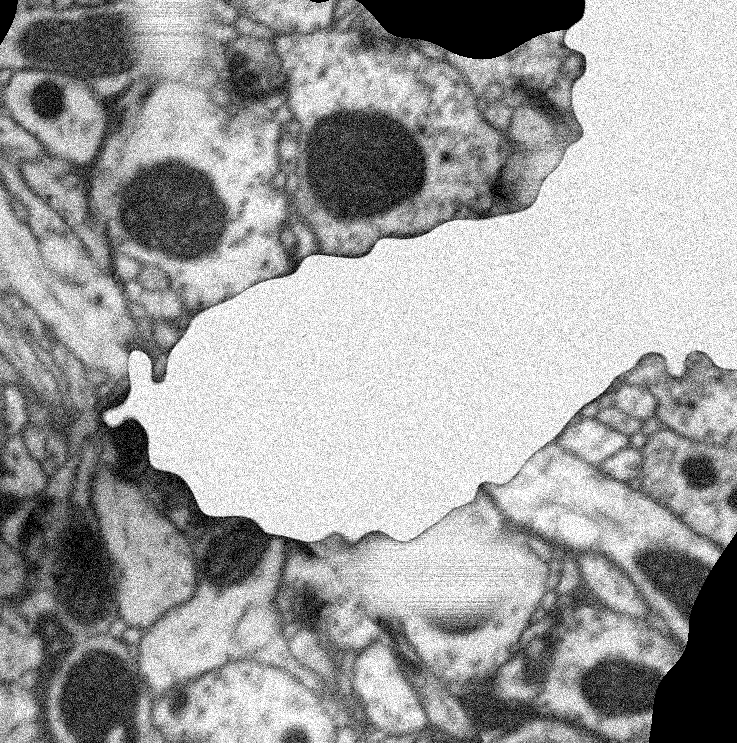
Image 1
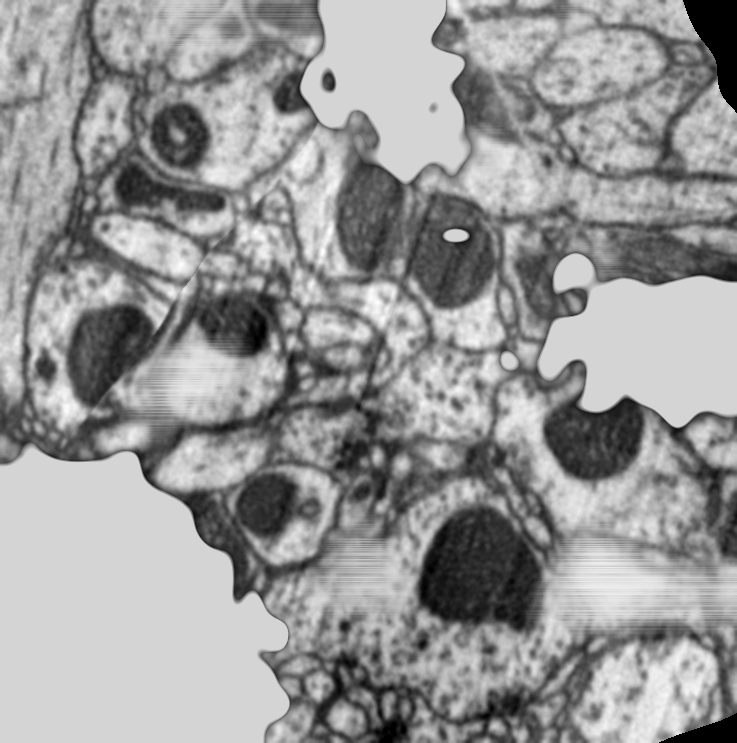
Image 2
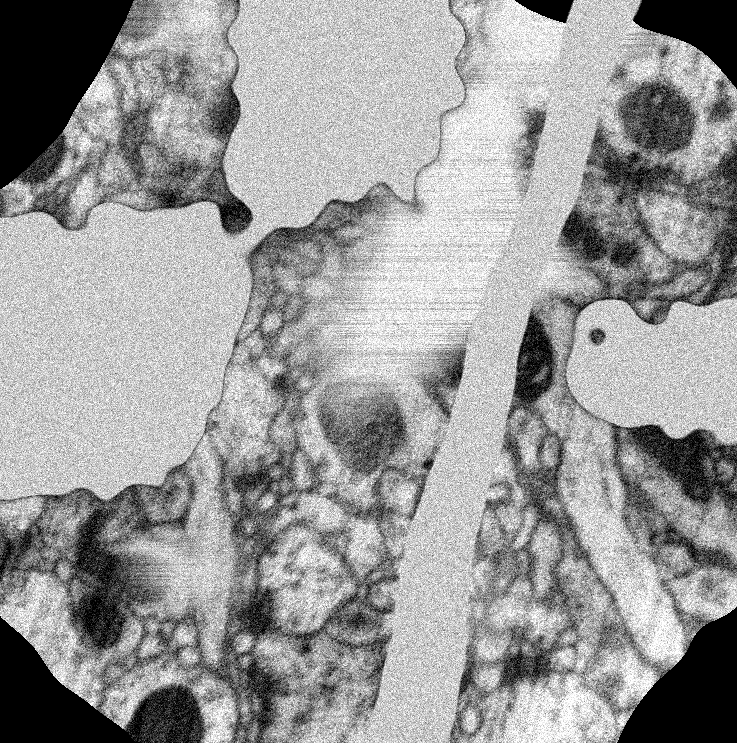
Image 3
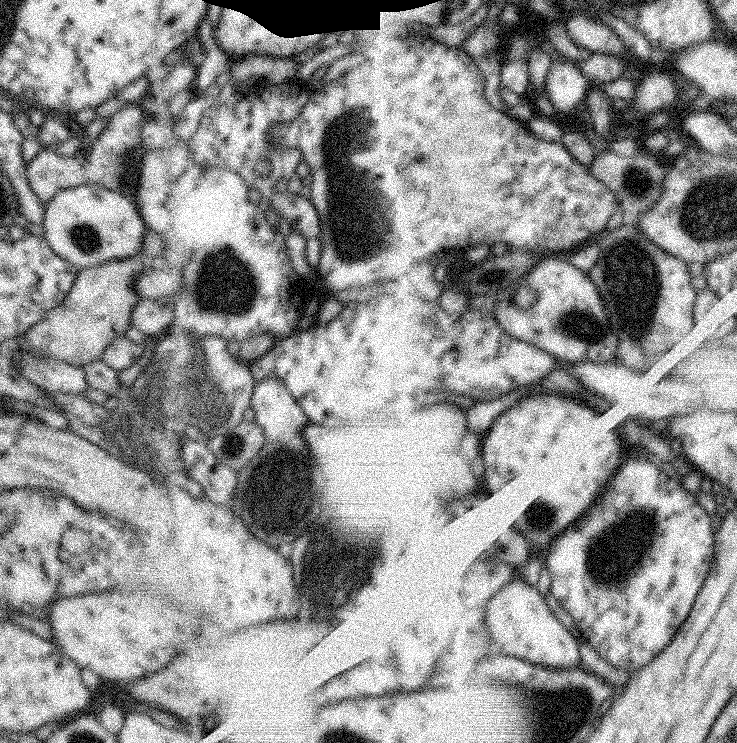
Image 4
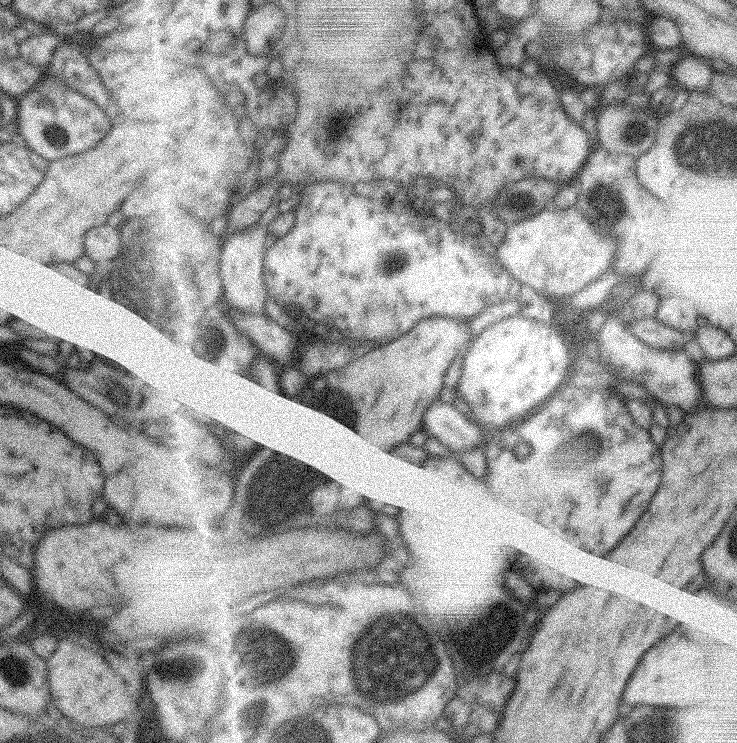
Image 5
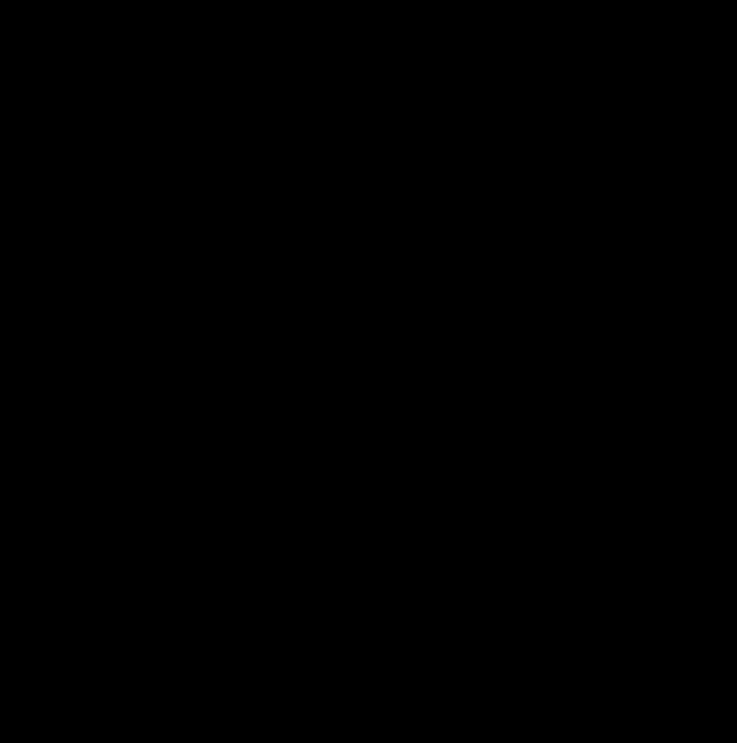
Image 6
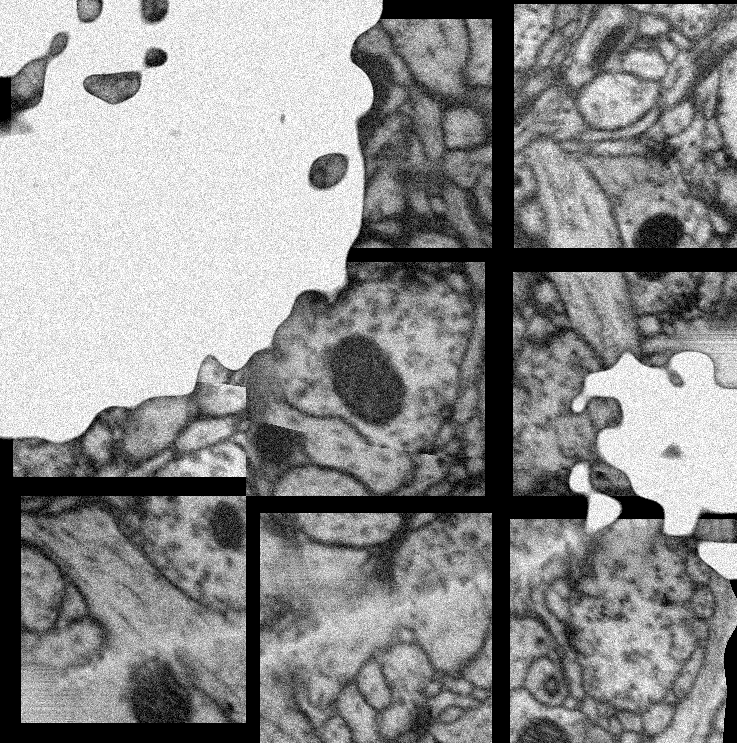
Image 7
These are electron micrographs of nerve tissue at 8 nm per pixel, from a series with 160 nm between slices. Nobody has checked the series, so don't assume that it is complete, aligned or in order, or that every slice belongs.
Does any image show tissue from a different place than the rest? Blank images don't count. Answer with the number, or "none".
3

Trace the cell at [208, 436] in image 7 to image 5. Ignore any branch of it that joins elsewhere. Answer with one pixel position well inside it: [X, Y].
[444, 423]

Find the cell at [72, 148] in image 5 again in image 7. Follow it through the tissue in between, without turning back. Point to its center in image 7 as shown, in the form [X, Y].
[609, 100]

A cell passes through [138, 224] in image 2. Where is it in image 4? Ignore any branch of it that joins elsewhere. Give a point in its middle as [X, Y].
[520, 621]

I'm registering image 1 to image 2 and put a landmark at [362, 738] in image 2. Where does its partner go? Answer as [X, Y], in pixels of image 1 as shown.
[541, 113]

